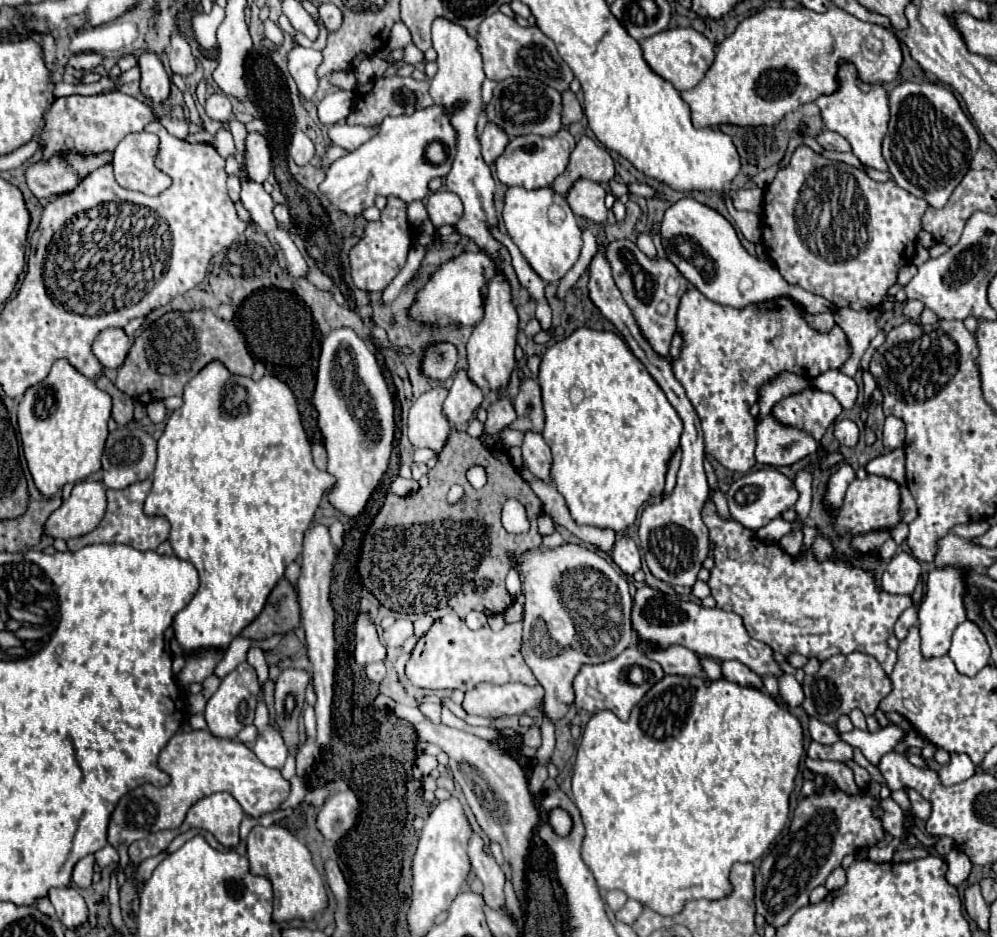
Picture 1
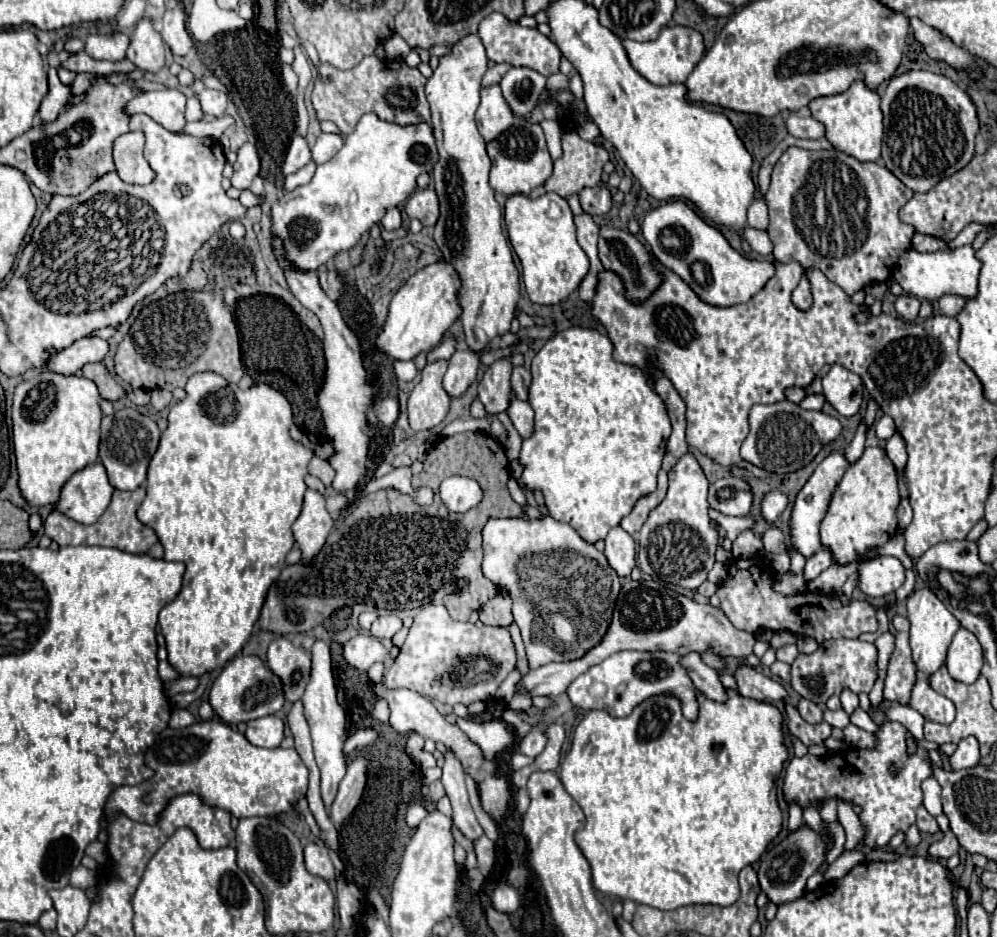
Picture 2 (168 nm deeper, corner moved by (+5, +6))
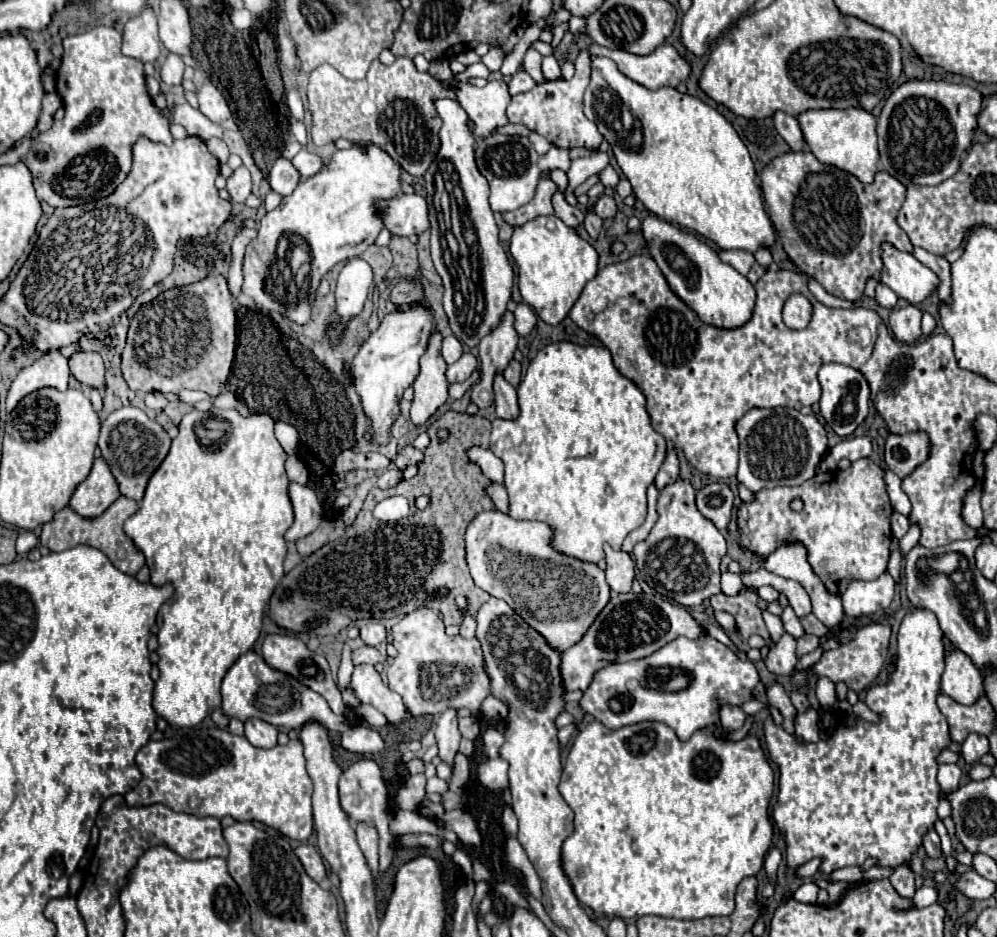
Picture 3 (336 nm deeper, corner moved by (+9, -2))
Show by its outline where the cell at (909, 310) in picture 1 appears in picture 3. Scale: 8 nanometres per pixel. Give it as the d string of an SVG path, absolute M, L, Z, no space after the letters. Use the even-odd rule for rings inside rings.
M908 304L906 308L894 308L890 312L890 328L896 336L896 340L900 342L916 342L920 336L922 336L922 330L920 330L920 320L922 320L922 312Z

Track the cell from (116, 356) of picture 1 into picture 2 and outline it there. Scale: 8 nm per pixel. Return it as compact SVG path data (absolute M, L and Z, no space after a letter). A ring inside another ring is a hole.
M86 336L86 338L78 340L78 342L74 342L72 346L50 354L50 358L46 360L46 366L36 368L36 370L38 372L50 370L50 372L58 372L58 374L64 374L64 376L72 376L84 364L102 362L106 352L108 352L108 342L106 340Z

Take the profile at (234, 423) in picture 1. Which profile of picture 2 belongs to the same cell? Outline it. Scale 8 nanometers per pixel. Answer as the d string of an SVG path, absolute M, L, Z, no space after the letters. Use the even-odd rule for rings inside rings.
M202 372L202 374L194 374L188 380L186 392L188 392L188 396L182 402L174 404L170 410L168 428L162 432L160 446L158 446L158 450L152 456L150 466L148 466L146 498L144 498L142 506L138 508L136 516L142 524L150 526L156 532L160 544L164 546L164 560L166 562L184 562L186 564L180 594L160 610L160 628L162 628L162 636L166 638L168 662L178 672L178 676L200 678L202 674L220 670L232 656L236 656L248 644L252 630L254 630L254 624L258 622L258 616L262 610L264 598L268 594L268 588L280 576L280 572L284 568L284 558L294 546L294 536L290 532L290 526L302 510L302 496L306 492L304 476L308 474L306 466L308 466L310 458L314 456L314 452L290 438L290 424L292 424L290 404L278 390L274 390L268 384L256 384L256 386L250 386L248 390L240 390L238 386L222 380L222 376L218 376L214 372Z

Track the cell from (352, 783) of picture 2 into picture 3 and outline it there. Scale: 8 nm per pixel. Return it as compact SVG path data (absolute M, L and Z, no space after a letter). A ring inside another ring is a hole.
M358 760L354 762L348 770L342 772L340 776L340 804L342 810L348 814L348 818L352 822L368 822L368 824L376 824L378 832L380 832L380 851L379 851L379 868L378 873L384 873L392 863L392 834L388 830L388 790L386 790L386 782L382 778L382 770L378 768L378 764L374 760Z

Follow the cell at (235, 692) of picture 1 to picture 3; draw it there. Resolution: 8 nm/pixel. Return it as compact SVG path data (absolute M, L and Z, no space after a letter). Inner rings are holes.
M252 650L242 654L232 664L232 668L226 672L226 676L222 680L220 708L228 718L238 718L240 722L246 722L250 718L258 718L258 720L264 720L272 726L286 726L286 728L298 730L304 722L318 720L328 730L334 730L334 732L346 732L346 728L348 728L346 718L336 716L330 710L328 702L320 694L316 694L314 690L304 686L298 678L292 678L284 672L270 668L264 662L264 658ZM262 690L266 690L266 692L262 692Z

